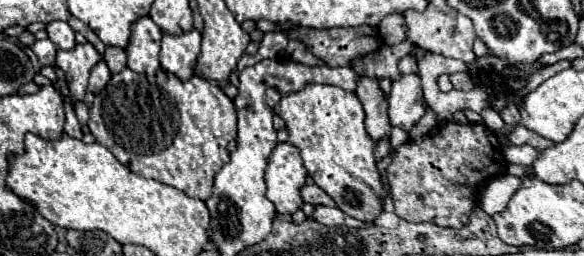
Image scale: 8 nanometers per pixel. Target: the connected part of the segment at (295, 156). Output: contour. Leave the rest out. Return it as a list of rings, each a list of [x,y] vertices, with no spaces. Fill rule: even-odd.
[[[289,142],[277,144],[265,170],[265,182],[267,198],[275,204],[279,214],[293,214],[303,206],[299,190],[305,178],[307,170],[301,160],[301,150]]]

